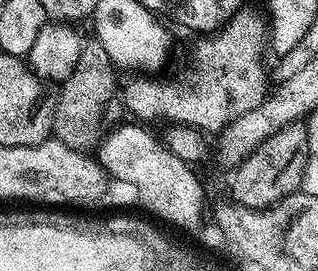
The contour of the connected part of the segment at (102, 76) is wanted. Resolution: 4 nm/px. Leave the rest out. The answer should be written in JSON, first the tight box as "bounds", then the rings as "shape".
{"bounds":[52,41,126,151],"shape":[[[81,41],[78,64],[74,64],[74,72],[70,72],[68,79],[59,87],[60,94],[58,90],[55,95],[56,107],[52,121],[55,141],[75,150],[87,151],[95,147],[121,121],[120,113],[123,115],[126,109],[121,87],[118,84],[116,87],[116,74],[117,67],[113,66],[110,56],[106,56],[106,48],[102,48],[100,42]]]}

